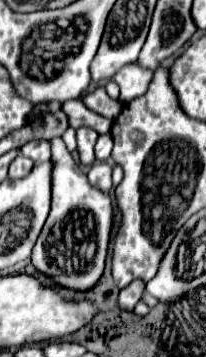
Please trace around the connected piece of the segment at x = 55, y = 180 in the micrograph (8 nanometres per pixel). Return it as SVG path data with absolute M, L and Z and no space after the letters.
M61 138L51 140L51 164L51 212L37 238L31 262L61 286L89 290L103 274L113 220L111 198L89 184Z

